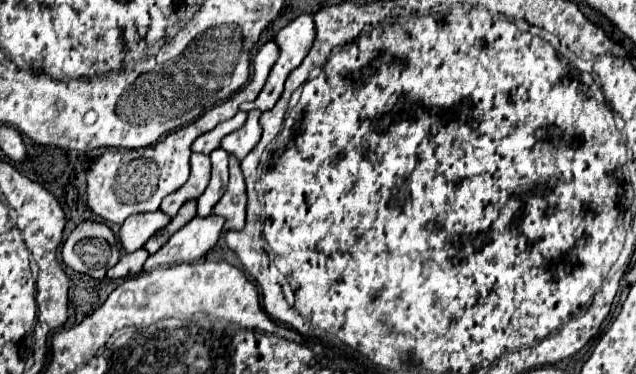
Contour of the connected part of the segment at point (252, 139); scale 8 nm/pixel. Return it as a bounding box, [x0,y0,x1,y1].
[222,110,262,160]

